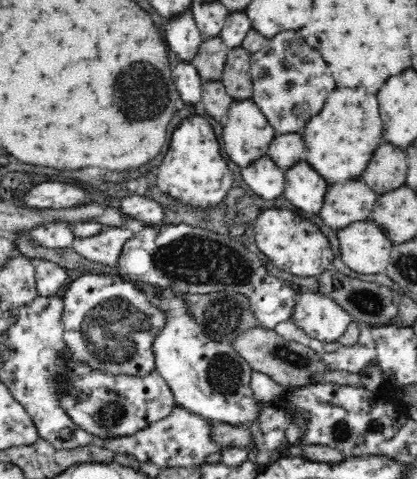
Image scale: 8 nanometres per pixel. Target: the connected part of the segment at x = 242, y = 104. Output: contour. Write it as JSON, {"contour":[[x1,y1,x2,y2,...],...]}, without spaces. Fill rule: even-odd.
{"contour":[[252,98,230,103,223,121,224,150,232,162,249,166,267,154,275,129]]}

